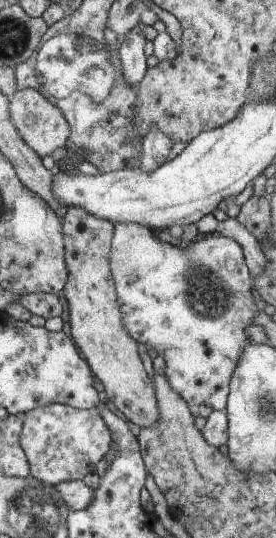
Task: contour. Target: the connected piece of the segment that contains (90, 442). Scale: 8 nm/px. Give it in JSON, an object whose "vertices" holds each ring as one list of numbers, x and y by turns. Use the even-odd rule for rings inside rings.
{"vertices":[[50,404,30,410,22,415,21,446,29,460,30,474,48,485,61,484,68,479,82,480,88,473,94,473,96,463,110,449,110,432,100,408,76,409,74,406]]}

